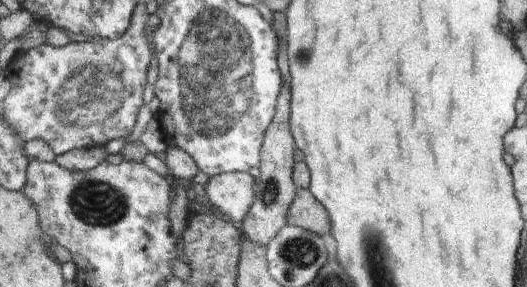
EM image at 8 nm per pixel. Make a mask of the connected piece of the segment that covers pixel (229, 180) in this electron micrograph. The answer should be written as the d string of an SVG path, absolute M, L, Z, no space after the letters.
M229 172L211 176L205 184L206 195L218 214L227 214L238 224L254 202L256 179L245 172Z

